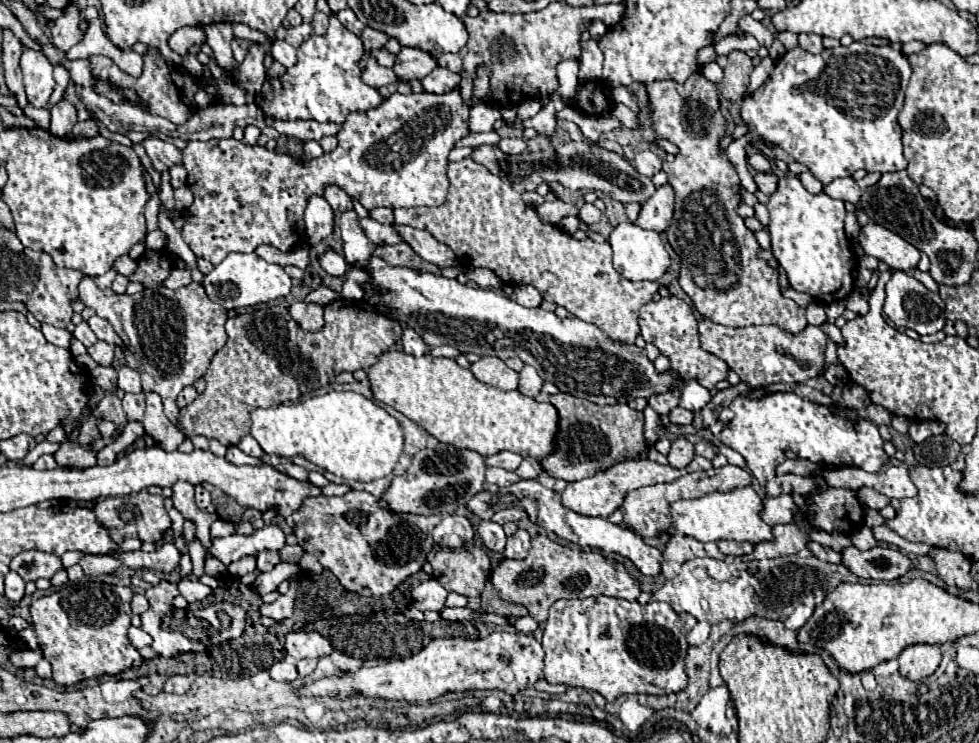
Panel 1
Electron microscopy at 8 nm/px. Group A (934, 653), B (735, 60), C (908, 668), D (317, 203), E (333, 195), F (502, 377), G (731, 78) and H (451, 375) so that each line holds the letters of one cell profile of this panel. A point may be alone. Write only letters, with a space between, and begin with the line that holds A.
A C
B G
D
E
F
H

